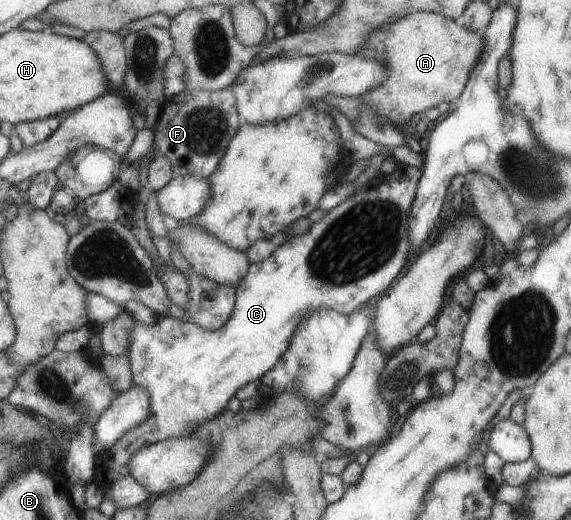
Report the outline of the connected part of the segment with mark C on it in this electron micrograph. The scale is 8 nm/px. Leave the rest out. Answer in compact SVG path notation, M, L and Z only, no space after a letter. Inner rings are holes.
M397 162L396 164L397 167L395 168L395 171L392 171L386 176L379 175L378 182L367 183L367 185L363 187L363 190L357 189L352 196L343 200L339 205L327 210L320 221L311 222L309 230L305 234L300 236L290 235L287 241L281 244L267 259L251 264L248 267L248 274L245 275L235 288L233 311L231 312L229 319L220 328L217 328L216 330L204 330L189 319L170 318L168 316L160 318L159 322L151 327L147 327L142 323L134 321L134 325L130 331L127 357L132 375L132 383L137 387L144 389L148 395L147 417L141 421L141 423L135 424L135 427L123 432L123 435L120 435L115 440L115 443L113 443L111 448L100 451L95 455L95 459L93 459L95 473L93 473L91 481L93 484L97 485L97 487L101 487L105 492L105 490L109 488L109 485L118 478L129 475L128 462L138 449L169 438L184 438L191 436L196 427L201 426L202 423L205 423L207 420L216 418L226 409L227 402L235 395L237 389L243 387L246 383L251 383L252 381L255 382L277 363L279 356L283 355L283 352L287 349L289 338L291 337L297 322L307 312L317 308L329 308L342 313L343 315L349 315L359 306L363 306L365 303L374 302L376 298L386 293L389 285L391 285L391 281L393 281L394 277L397 277L397 274L401 271L401 267L403 267L407 261L406 257L408 256L409 244L406 236L406 231L408 230L406 223L409 208L412 204L419 178L421 177L421 170L419 168L409 167L403 165L401 162Z

